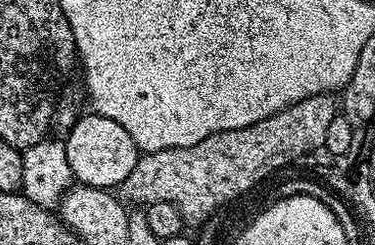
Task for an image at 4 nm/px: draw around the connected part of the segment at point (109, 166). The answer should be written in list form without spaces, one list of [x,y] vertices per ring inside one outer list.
[[[93,112],[85,114],[75,118],[73,126],[64,135],[73,181],[84,186],[121,187],[128,172],[136,168],[140,157],[138,145],[132,136],[128,136],[128,132],[124,132],[124,128],[120,128],[120,124],[116,124],[116,120],[108,120],[108,116]]]

